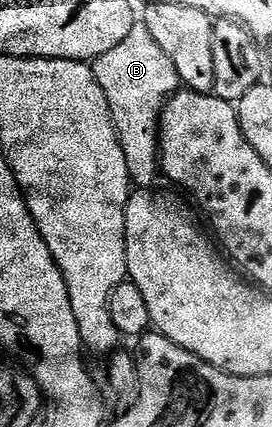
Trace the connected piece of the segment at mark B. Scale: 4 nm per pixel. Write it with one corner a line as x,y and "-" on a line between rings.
137,22
114,50
91,61
91,65
98,86
102,86
102,94
106,94
106,102
110,102
110,114
122,154
126,154
126,170
133,185
153,187
160,172
160,115
164,113
168,99
182,88
174,62
170,62
162,46
154,42
150,30

